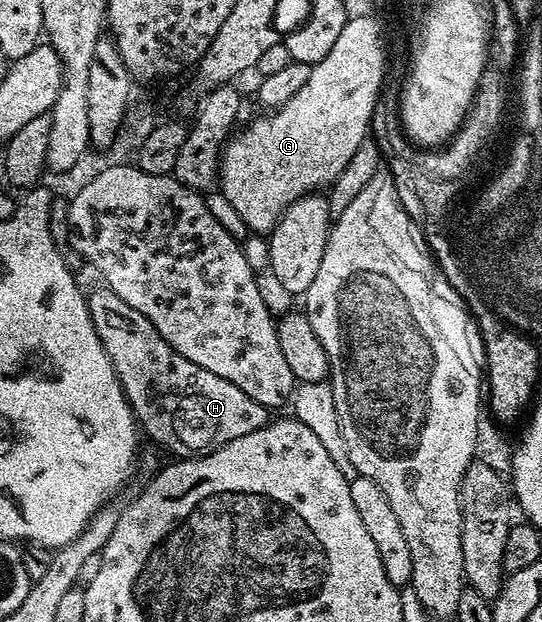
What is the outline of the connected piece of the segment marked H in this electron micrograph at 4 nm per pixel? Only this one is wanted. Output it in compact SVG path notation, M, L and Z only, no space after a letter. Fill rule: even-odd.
M98 287L86 293L89 314L146 439L148 436L156 440L161 447L176 452L176 457L194 458L233 442L233 438L253 434L253 430L267 424L269 409L253 402L233 382L225 382L225 378L217 378L217 374L209 374L209 370L197 366L197 362L189 362L189 358L177 354L157 334L145 314L137 314L111 288Z

